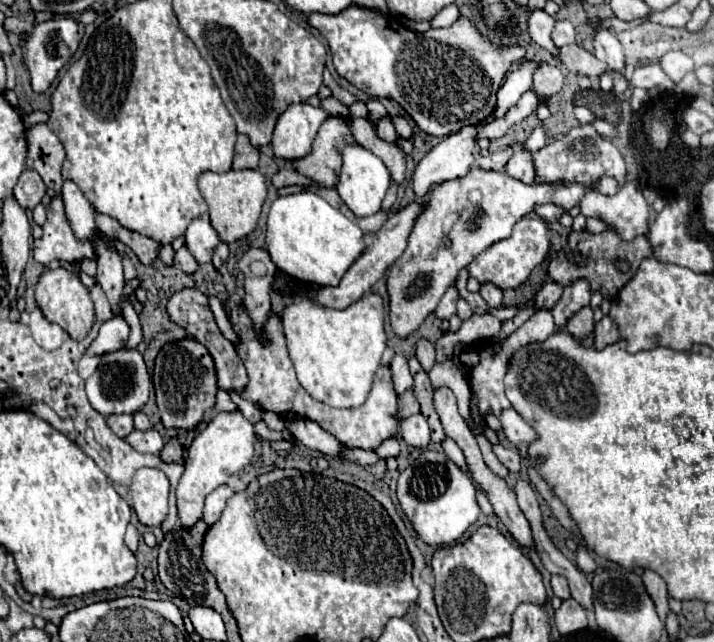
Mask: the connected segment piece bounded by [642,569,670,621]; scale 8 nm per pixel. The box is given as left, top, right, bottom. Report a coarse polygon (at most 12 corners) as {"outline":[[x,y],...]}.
{"outline":[[644,571],[648,595],[660,619],[670,613],[666,583],[658,573]]}

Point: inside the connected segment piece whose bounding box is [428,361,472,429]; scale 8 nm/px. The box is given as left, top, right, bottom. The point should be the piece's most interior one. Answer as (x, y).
(449, 374)

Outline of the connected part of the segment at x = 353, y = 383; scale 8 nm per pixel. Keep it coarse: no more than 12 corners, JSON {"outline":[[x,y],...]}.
{"outline":[[310,297],[282,323],[300,385],[360,407],[386,349],[382,297]]}

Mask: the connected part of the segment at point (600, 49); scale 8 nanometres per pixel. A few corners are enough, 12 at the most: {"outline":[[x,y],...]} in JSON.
{"outline":[[610,31],[594,35],[594,55],[610,71],[626,65],[622,45]]}

